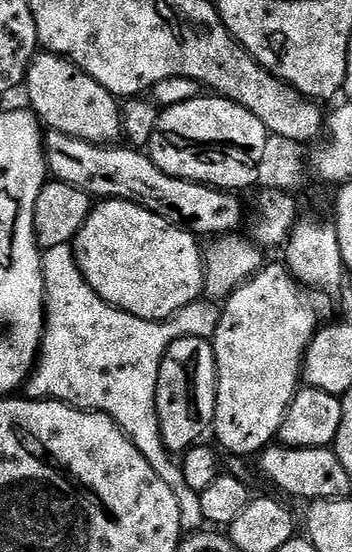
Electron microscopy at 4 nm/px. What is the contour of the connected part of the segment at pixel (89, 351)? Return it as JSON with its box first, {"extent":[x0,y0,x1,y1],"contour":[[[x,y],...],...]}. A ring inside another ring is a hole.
{"extent":[23,245,221,531],"contour":[[[72,245],[44,251],[41,255],[41,271],[45,289],[45,335],[41,337],[41,353],[38,354],[37,364],[23,387],[24,393],[34,400],[66,402],[78,410],[95,410],[98,414],[107,414],[115,419],[118,428],[131,439],[135,448],[139,448],[147,464],[155,468],[159,480],[163,480],[163,484],[167,484],[167,488],[175,492],[182,531],[200,531],[206,525],[201,495],[185,483],[180,465],[163,444],[157,419],[157,385],[161,362],[171,344],[180,338],[212,339],[215,328],[219,328],[221,306],[213,300],[198,300],[166,321],[144,322],[142,318],[136,318],[107,304],[93,291],[83,272],[77,267]]]}

